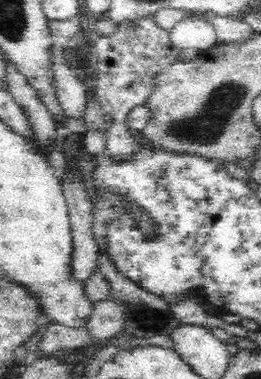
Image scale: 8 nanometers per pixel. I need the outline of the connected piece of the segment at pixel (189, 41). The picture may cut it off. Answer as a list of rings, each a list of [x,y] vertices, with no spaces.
[[[192,16],[175,25],[169,33],[169,39],[174,50],[196,48],[202,51],[218,44],[209,19]]]

